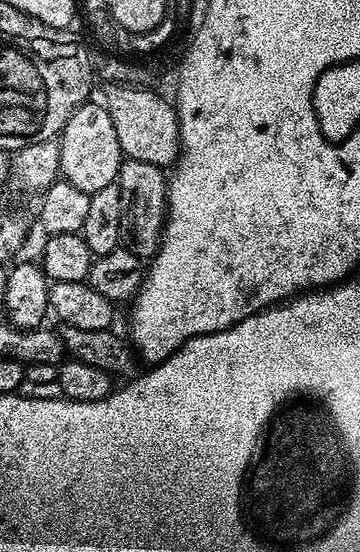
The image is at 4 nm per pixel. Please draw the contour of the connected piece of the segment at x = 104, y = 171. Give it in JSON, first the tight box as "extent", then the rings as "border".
{"extent":[59,101,123,196],"border":[[[86,101],[83,106],[77,107],[59,136],[61,175],[75,185],[75,189],[83,189],[83,193],[89,196],[116,183],[123,162],[119,137],[115,137],[115,125],[111,125],[109,110],[100,102],[93,102]]]}

